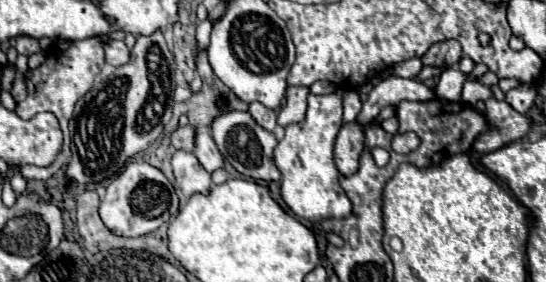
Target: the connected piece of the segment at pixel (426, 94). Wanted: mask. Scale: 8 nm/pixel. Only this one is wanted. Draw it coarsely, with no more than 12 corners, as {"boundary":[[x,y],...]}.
{"boundary":[[398,75],[368,93],[358,123],[370,123],[382,107],[430,101],[434,91]]}

